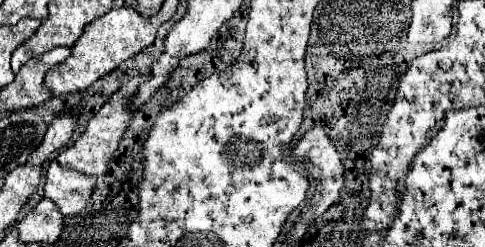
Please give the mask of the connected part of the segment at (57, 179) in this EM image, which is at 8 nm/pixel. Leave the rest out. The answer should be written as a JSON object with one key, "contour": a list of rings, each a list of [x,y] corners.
{"contour":[[[56,160],[50,162],[46,172],[44,196],[60,208],[64,216],[80,214],[96,188],[96,176],[82,174],[74,168],[62,168]]]}

